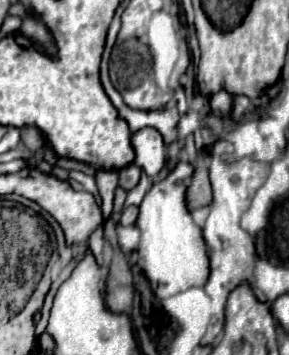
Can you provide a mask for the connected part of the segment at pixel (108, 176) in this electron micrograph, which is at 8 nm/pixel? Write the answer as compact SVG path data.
M98 170L98 174L96 174L96 182L98 182L100 196L102 196L102 216L104 216L104 220L108 220L108 218L110 218L110 214L112 214L114 190L118 188L118 172L110 172L110 170Z

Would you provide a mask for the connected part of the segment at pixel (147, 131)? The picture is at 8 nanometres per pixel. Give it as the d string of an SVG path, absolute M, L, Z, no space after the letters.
M142 128L132 136L132 146L136 152L134 164L140 166L148 176L156 176L166 162L166 146L162 134L156 128Z

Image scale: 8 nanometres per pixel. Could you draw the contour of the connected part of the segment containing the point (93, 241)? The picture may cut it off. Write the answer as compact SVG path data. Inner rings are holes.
M99 227L97 230L95 230L92 235L89 238L89 247L90 250L92 250L93 254L95 255L95 258L97 259L98 264L102 266L103 258L103 246L105 243L105 239L103 237L103 228Z

